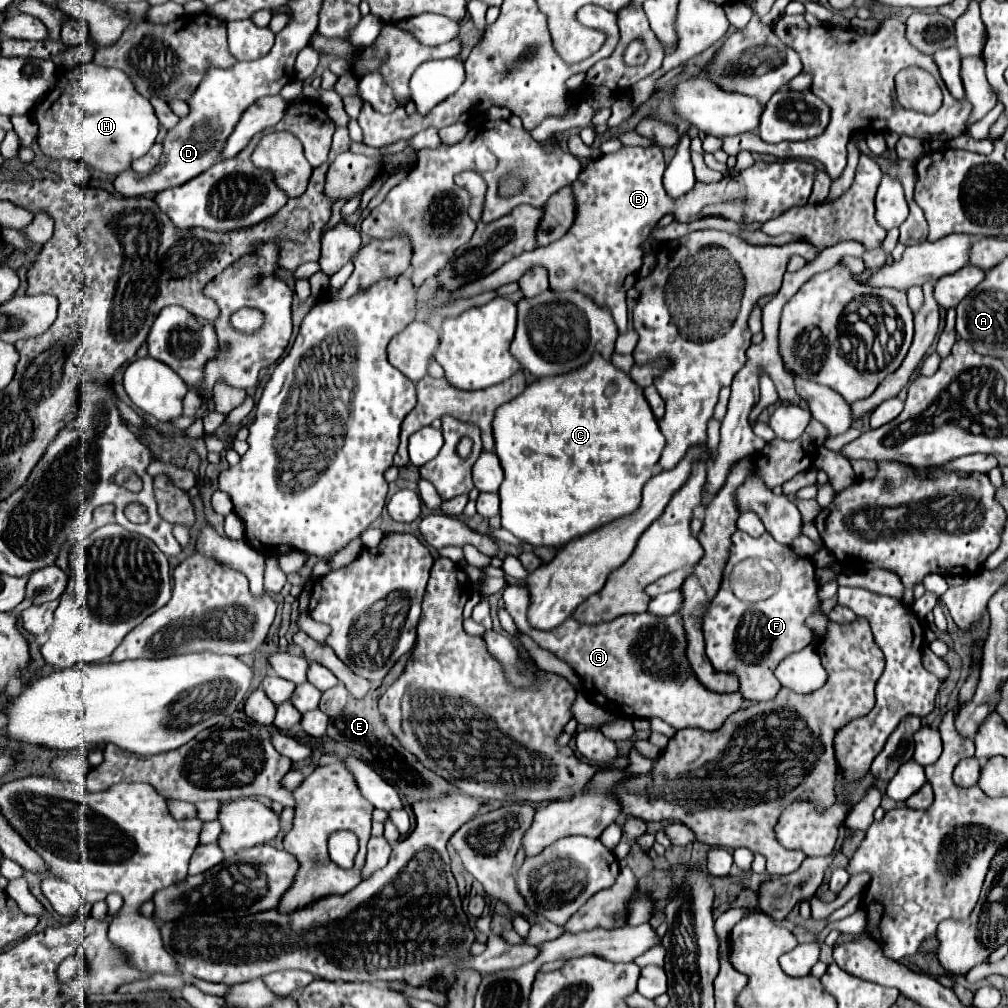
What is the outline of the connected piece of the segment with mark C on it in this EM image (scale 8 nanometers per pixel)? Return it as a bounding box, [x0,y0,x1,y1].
[492,353,664,547]

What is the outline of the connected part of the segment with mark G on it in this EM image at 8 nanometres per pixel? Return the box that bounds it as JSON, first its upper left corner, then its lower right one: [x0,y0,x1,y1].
[502,583,742,731]

